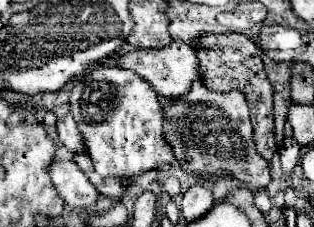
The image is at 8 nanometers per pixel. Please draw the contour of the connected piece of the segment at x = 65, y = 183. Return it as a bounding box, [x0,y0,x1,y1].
[48,160,98,210]

